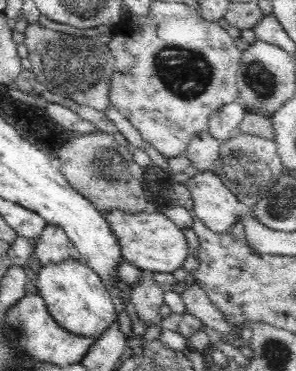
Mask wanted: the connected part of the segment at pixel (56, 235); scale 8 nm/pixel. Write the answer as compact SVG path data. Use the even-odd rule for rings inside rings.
M49 223L45 225L41 237L36 240L34 253L41 266L59 263L59 261L65 261L65 259L83 261L79 250L58 224L51 225Z

